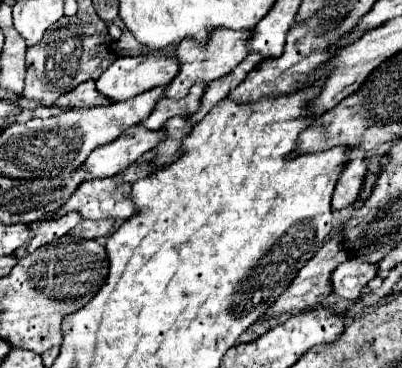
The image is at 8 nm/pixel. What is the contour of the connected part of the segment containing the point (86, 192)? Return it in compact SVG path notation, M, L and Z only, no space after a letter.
M149 151L149 153L145 153L131 169L125 169L125 171L121 171L121 173L117 173L117 175L113 175L113 177L107 177L107 179L93 179L93 181L81 183L81 185L77 187L77 191L69 197L69 201L67 201L53 217L61 217L61 215L65 215L65 213L69 213L69 211L79 211L79 213L83 215L83 219L115 217L115 219L123 219L123 221L125 221L125 219L133 217L133 213L137 213L137 207L129 201L129 189L131 189L133 181L137 181L137 179L141 179L141 177L153 173L153 169L155 169L155 167L151 165L153 157L155 157L155 153Z

